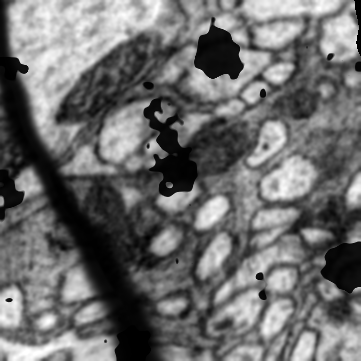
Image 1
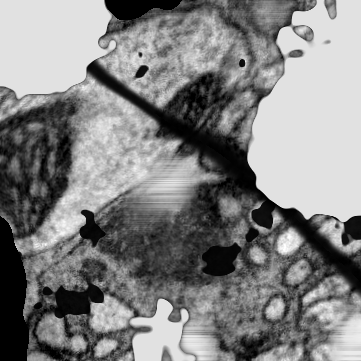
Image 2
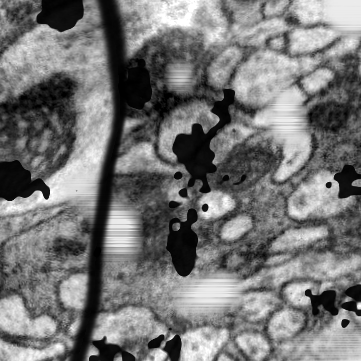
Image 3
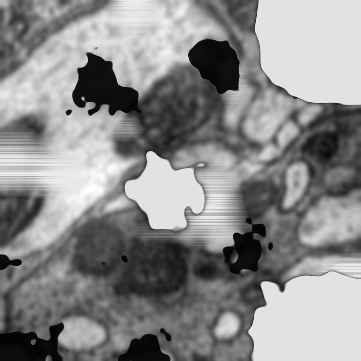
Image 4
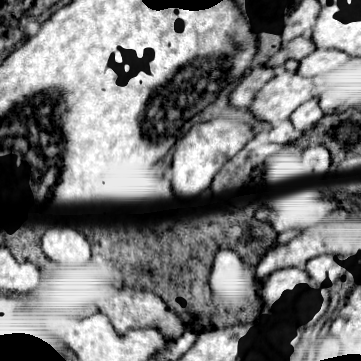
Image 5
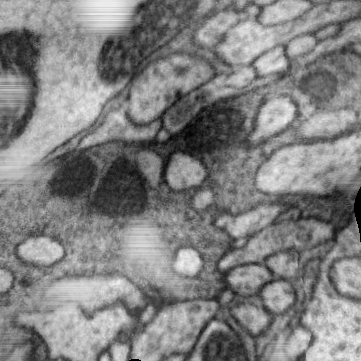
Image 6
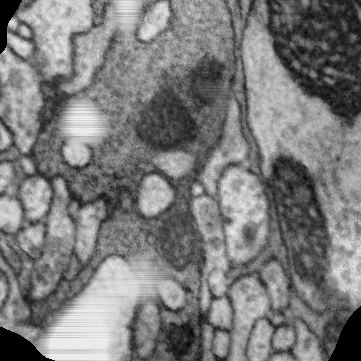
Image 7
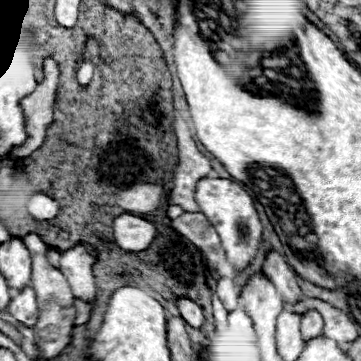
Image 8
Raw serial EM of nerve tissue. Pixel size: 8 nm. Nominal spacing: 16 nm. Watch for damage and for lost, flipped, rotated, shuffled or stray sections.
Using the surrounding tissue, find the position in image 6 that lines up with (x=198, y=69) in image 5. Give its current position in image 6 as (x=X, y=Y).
(x=159, y=6)

